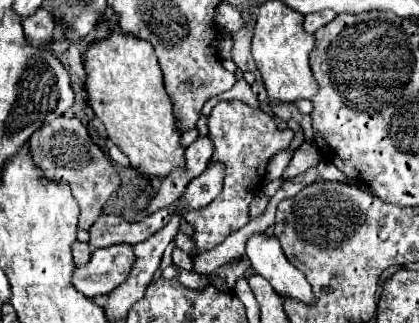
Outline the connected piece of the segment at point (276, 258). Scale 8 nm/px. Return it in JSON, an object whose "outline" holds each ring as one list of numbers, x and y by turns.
{"outline":[[254,233,246,241,246,253,250,267,268,279,278,295,290,295,304,303,312,303,314,295,306,277,288,263,286,255,282,253,278,239,266,233]]}

